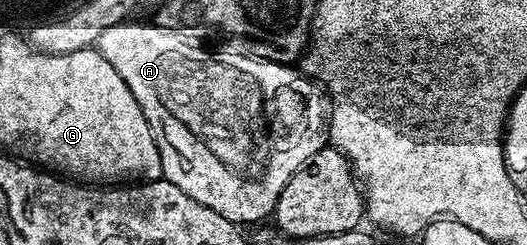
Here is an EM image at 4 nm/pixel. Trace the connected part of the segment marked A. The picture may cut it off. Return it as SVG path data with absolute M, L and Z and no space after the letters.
M133 19L128 23L107 27L107 31L99 35L95 48L103 55L103 59L107 59L107 63L111 63L111 67L115 67L115 71L119 71L119 79L123 79L127 87L131 87L131 95L135 95L135 103L139 103L151 127L153 137L157 140L164 180L175 183L179 191L187 191L187 195L203 203L203 207L211 207L211 211L219 211L219 215L223 215L223 219L228 221L244 223L244 221L261 221L264 217L266 220L272 214L283 187L287 187L287 179L291 179L291 175L295 175L295 171L299 171L299 167L304 161L311 159L315 151L323 148L323 142L327 137L327 114L331 109L330 102L323 96L322 90L293 65L281 65L277 61L262 61L236 51L212 53L201 45L192 45L191 42L184 41L181 36L178 30L168 29L156 23L140 25L137 19Z

